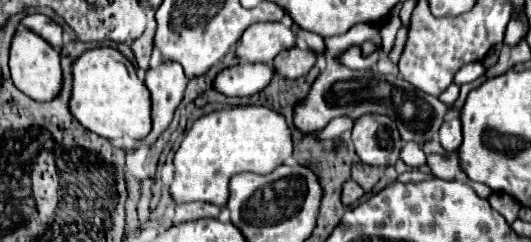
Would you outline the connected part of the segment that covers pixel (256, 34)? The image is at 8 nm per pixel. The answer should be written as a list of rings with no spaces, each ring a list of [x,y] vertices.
[[[260,22],[248,26],[240,42],[236,56],[242,62],[270,64],[280,50],[288,50],[296,44],[296,36],[284,22]]]

